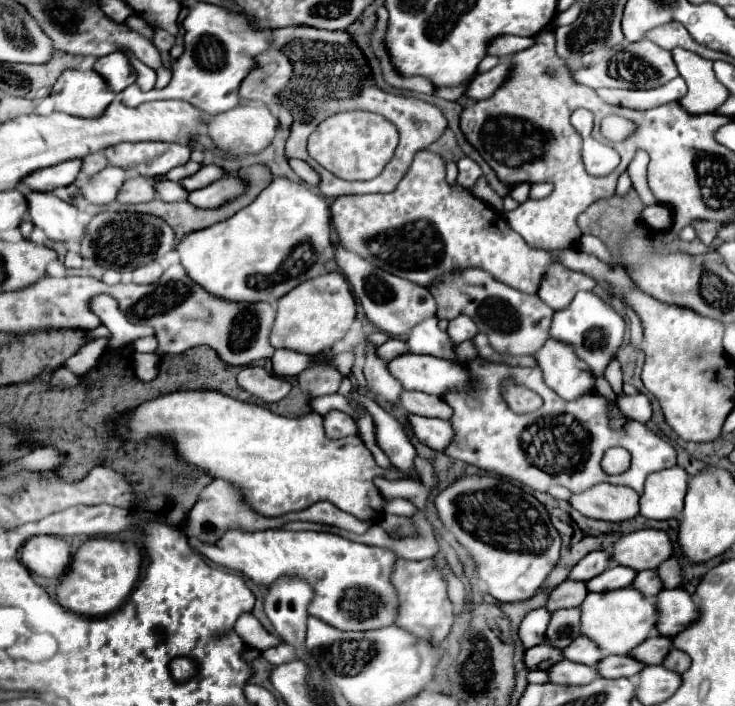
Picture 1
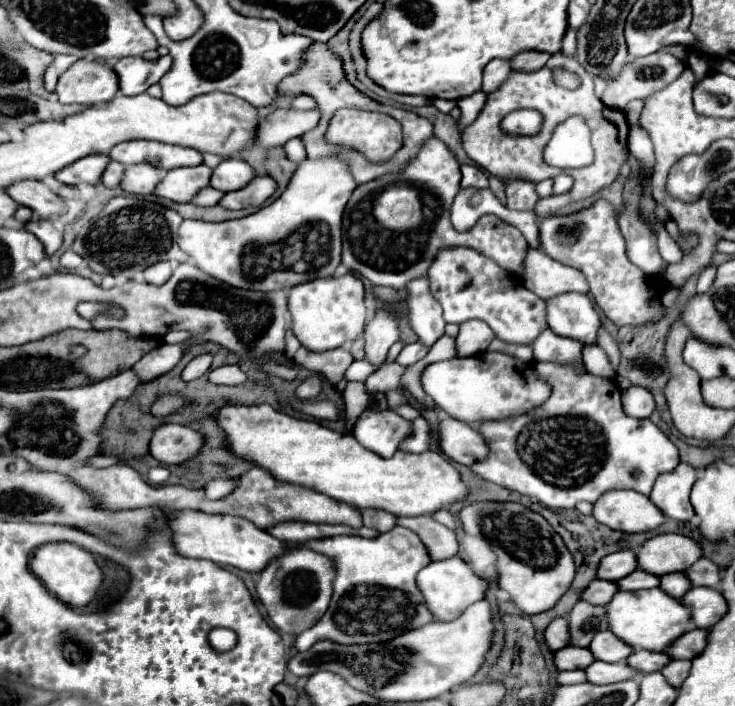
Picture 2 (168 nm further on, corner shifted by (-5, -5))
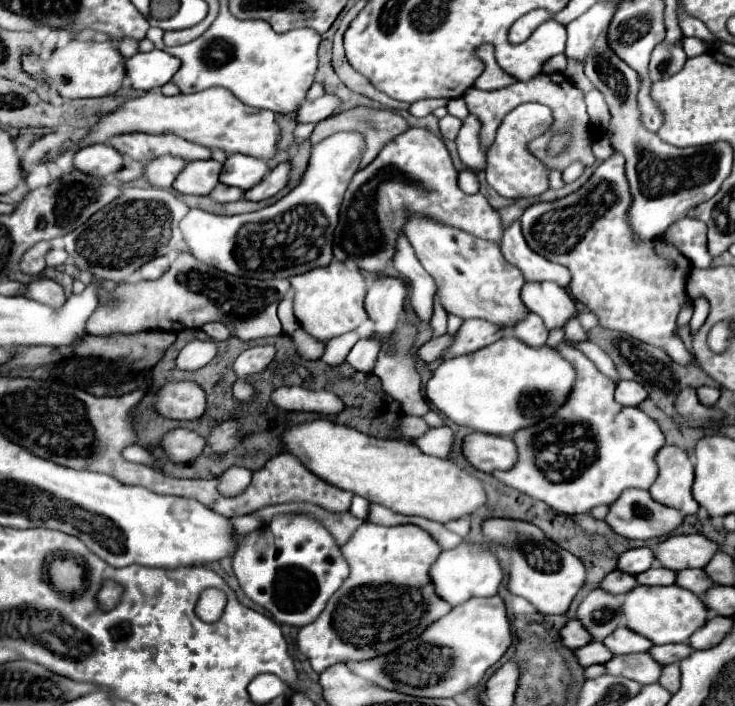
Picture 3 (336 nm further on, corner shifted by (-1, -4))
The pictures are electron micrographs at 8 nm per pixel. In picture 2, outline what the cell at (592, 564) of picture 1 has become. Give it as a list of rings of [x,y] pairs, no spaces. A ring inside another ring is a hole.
[[[619,550],[619,552],[603,558],[597,578],[611,578],[617,582],[617,580],[629,576],[631,572],[635,572],[637,568],[639,568],[637,554],[633,550]]]

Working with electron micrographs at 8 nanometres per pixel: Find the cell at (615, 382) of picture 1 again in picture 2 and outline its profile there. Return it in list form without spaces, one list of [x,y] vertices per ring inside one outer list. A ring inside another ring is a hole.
[[[601,326],[599,328],[599,332],[597,332],[597,344],[607,352],[607,356],[609,356],[609,360],[611,360],[611,364],[613,364],[613,368],[619,364],[619,348],[617,348],[617,342],[615,342],[615,338]]]

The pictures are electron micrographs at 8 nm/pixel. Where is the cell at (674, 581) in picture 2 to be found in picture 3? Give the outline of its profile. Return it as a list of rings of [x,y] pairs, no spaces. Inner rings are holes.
[[[683,569],[677,573],[677,581],[679,587],[683,589],[691,589],[691,593],[695,595],[703,595],[709,587],[713,587],[713,581],[703,573],[703,569]]]

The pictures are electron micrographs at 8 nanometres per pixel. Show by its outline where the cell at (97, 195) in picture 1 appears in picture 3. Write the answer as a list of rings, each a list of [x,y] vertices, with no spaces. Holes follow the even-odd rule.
[[[171,155],[157,157],[157,159],[153,159],[151,163],[145,165],[145,179],[149,181],[149,185],[169,189],[171,183],[175,181],[175,177],[179,175],[179,171],[185,165],[187,163],[183,159],[179,159],[179,157],[171,157]]]

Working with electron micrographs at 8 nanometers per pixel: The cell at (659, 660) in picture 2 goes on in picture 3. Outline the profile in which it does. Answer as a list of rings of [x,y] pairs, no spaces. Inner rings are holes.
[[[679,643],[679,645],[653,645],[647,651],[655,661],[659,661],[659,665],[671,665],[671,663],[679,663],[681,659],[685,659],[691,653],[691,647],[687,643]]]

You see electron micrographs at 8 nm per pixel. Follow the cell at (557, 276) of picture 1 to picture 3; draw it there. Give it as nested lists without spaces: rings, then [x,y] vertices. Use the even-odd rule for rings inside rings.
[[[517,221],[505,229],[501,239],[501,253],[523,273],[525,281],[553,281],[565,289],[571,283],[569,269],[563,269],[563,265],[555,265],[553,261],[547,261],[529,249]]]

